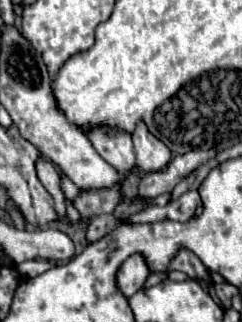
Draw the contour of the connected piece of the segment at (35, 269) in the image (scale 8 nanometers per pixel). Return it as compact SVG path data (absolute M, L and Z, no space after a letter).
M44 259L44 261L24 261L24 263L20 263L16 269L18 269L18 273L22 275L22 279L26 279L26 275L28 275L28 277L34 277L34 275L40 275L40 273L52 269L52 267L56 267L56 265Z

